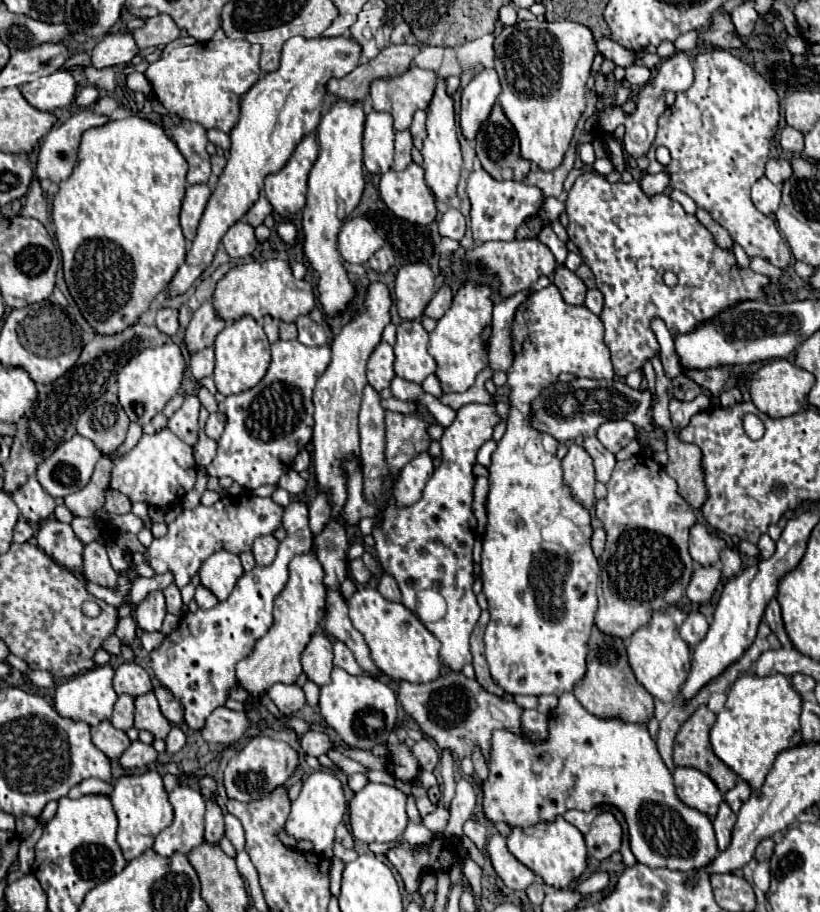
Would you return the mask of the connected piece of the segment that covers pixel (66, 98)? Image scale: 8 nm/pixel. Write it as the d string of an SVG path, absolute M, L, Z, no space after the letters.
M59 70L51 76L43 76L35 82L21 86L21 94L25 96L25 100L33 108L45 112L69 106L75 98L75 92L77 92L77 82L69 70Z

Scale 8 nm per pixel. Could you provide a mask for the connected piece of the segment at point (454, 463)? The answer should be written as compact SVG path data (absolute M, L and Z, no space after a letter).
M467 404L457 410L455 420L445 429L441 439L441 465L433 472L429 482L425 484L423 496L417 500L415 506L409 508L397 508L395 500L389 498L387 512L381 512L383 524L373 530L375 538L375 550L377 550L377 560L383 568L383 572L391 574L399 590L403 594L401 604L409 610L415 610L417 604L417 594L425 588L441 592L441 596L447 602L447 614L437 620L425 624L425 628L435 634L441 642L441 662L443 666L449 666L453 670L461 670L465 664L471 664L471 652L469 652L469 636L473 632L475 622L479 620L481 608L477 606L477 598L471 590L473 586L473 542L475 542L475 526L477 518L471 510L473 502L473 486L475 486L475 474L473 474L473 464L477 450L481 444L491 440L493 426L499 422L499 414L493 404Z

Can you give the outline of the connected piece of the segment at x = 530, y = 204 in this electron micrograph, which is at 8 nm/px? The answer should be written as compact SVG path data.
M477 166L467 180L467 196L471 200L471 230L475 242L489 240L515 240L515 230L527 220L539 214L539 208L545 200L543 192L537 186L525 182L499 182L491 178L481 166Z

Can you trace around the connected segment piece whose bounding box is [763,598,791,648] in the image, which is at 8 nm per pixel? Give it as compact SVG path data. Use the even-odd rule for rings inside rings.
M773 598L769 604L767 604L767 608L765 608L765 614L763 614L763 620L769 624L769 628L773 630L773 634L781 640L781 644L783 646L791 646L791 642L789 642L789 638L787 638L787 632L785 632L785 628L783 628L783 620L781 620L781 608L779 608L779 604L777 604L777 600Z

